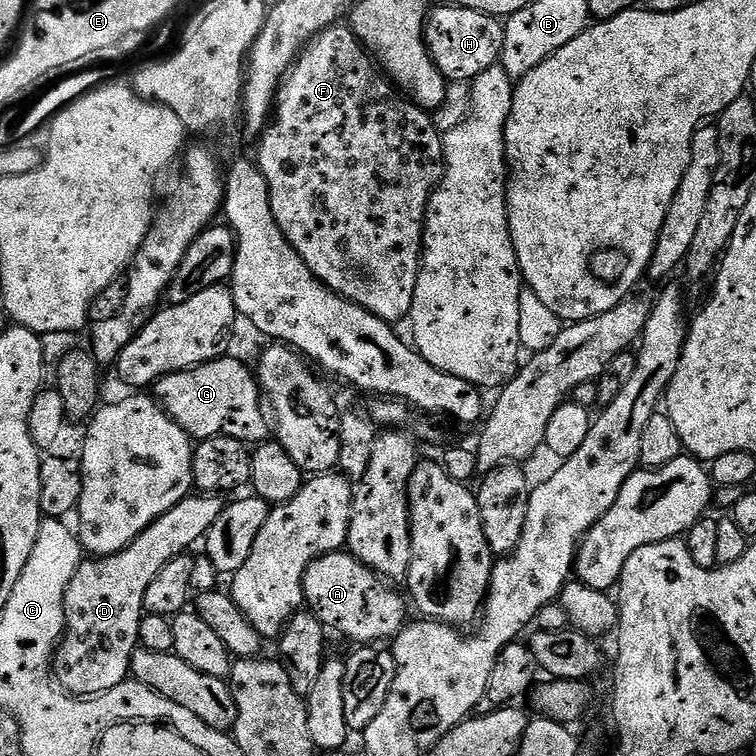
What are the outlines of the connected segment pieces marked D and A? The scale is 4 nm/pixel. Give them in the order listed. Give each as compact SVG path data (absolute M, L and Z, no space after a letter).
M189 494L182 502L178 502L170 510L166 510L166 514L162 514L150 526L146 526L146 530L142 530L142 534L138 534L138 538L134 538L127 544L121 552L116 552L112 556L98 556L95 558L85 559L78 566L78 570L74 574L74 578L70 578L68 589L66 590L66 598L64 599L64 622L63 627L66 631L63 633L60 641L60 647L56 650L54 657L54 675L63 691L81 698L91 698L100 696L104 692L114 690L114 686L118 686L124 680L129 679L132 670L132 656L140 642L140 623L146 615L144 611L144 599L146 598L146 589L150 587L150 582L154 582L154 578L158 578L158 574L170 562L174 562L174 558L191 553L192 547L196 543L203 541L207 537L210 526L214 526L214 522L218 522L218 518L222 514L225 501L216 494Z
M341 550L310 562L304 575L304 602L307 611L313 612L325 629L333 628L338 635L353 640L353 645L376 646L384 642L380 640L391 641L409 619L409 601L387 586L392 587L351 552Z

